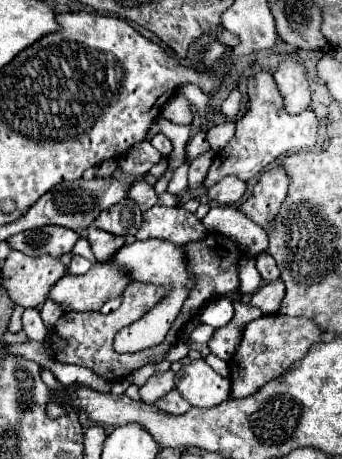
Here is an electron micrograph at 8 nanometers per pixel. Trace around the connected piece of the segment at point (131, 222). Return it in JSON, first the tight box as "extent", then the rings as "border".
{"extent":[94,197,142,237],"border":[[[128,197],[118,205],[112,205],[110,209],[102,211],[94,221],[98,229],[104,229],[114,235],[122,235],[122,237],[136,235],[136,231],[140,229],[140,223],[142,223],[142,211]]]}

